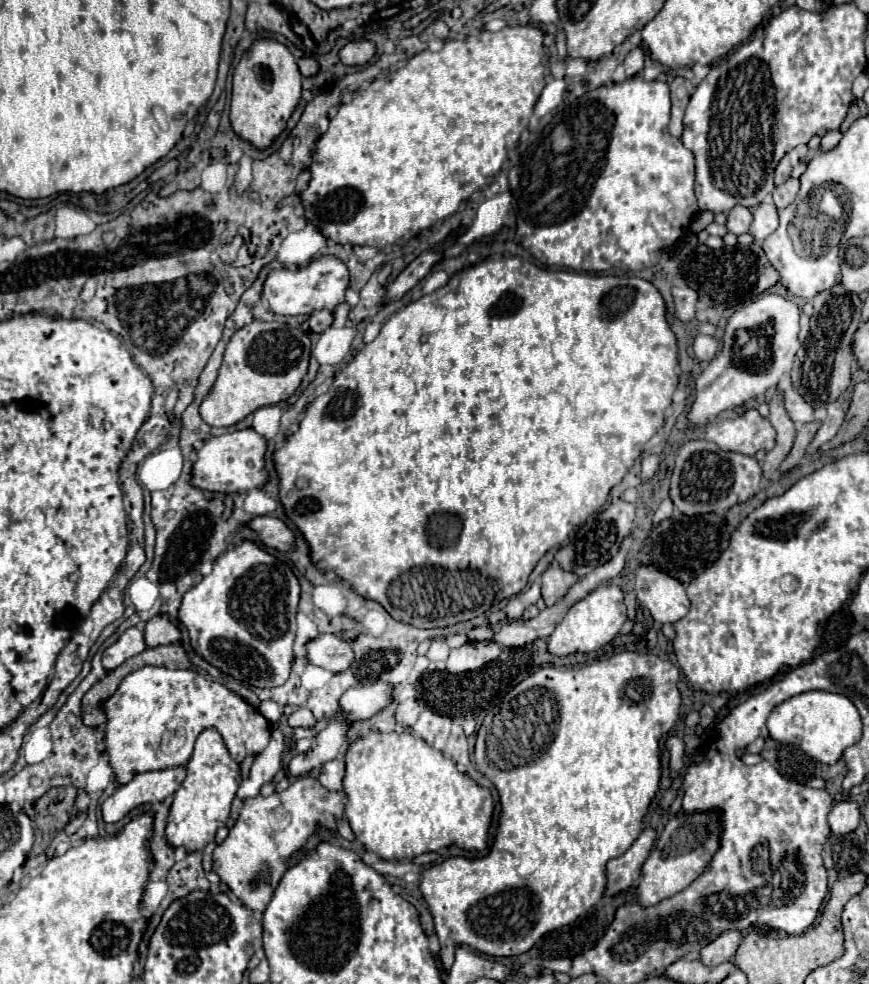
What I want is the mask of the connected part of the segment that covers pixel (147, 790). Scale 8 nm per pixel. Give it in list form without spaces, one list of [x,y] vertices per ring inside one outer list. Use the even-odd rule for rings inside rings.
[[[185,766],[157,770],[157,772],[143,772],[137,774],[129,784],[119,786],[101,806],[105,822],[121,820],[129,810],[147,802],[161,802],[169,794],[173,794],[185,778]]]

